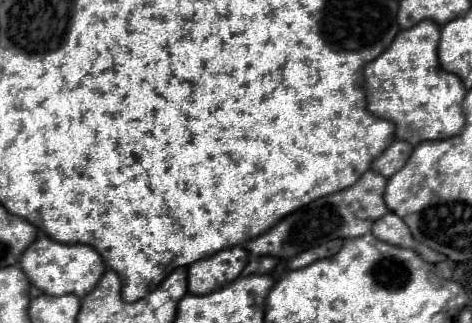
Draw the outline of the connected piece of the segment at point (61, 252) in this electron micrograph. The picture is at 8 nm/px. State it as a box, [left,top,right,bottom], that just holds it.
[19,235,105,297]

